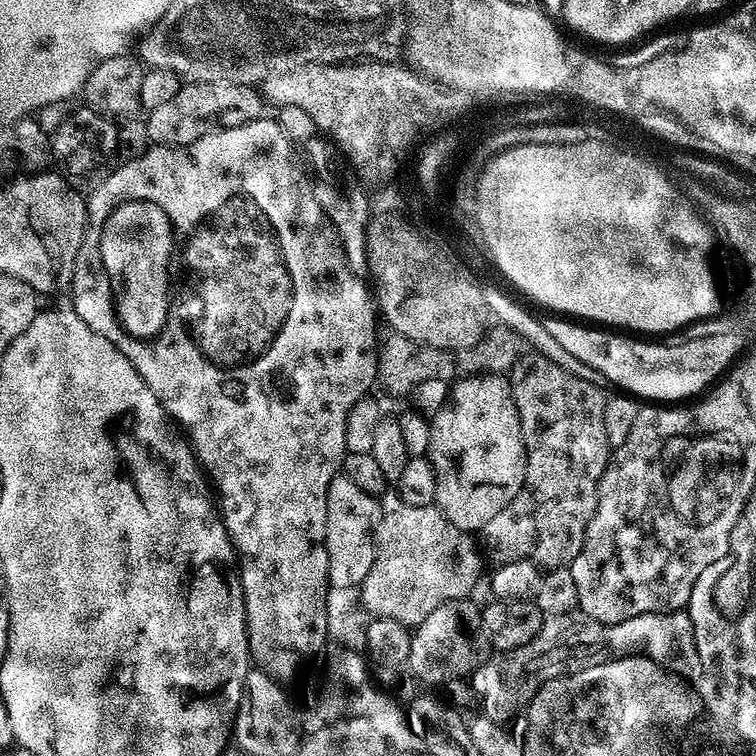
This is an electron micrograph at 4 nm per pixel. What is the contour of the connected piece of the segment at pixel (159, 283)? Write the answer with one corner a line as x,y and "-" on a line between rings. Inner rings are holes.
131,200
125,204
119,204
104,220
104,225
98,229
98,243
100,246
100,264
104,267
104,273
108,275
108,281
112,287
112,302
116,306
116,319
122,327
132,336
151,338
160,332
168,316
168,301
170,288
167,288
168,280
168,254
174,250
174,237
172,224
166,218
166,214
154,202
145,200

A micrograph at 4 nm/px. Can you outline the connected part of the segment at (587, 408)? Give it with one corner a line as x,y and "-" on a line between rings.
535,350
525,351
523,355
521,355
520,359
516,361
516,365
510,370
507,382
509,386
512,387
512,397
514,398
514,406
518,410
518,418
522,426
524,449
526,450
524,489
512,499
510,506
498,510
498,514
494,514
494,518
490,518
490,522
486,522
486,526
482,530
482,537
484,536
482,548
483,551
484,548
488,551
489,558
493,560
491,563
496,566
505,564
506,562
533,560
534,563
540,565
541,569
544,570
549,568
562,568
571,565
572,560
578,558
578,550
582,550
584,539
586,538
586,526
590,522
590,518
596,509
600,479
608,465
610,447
607,442
605,427
602,426
602,408
606,399
606,392
605,389
594,386
594,382
582,382
582,378
574,378
574,374
562,370
562,366
550,362
550,358
546,358
542,353

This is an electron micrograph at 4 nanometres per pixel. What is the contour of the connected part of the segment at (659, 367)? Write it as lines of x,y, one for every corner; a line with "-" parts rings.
716,332
713,336
696,336
681,344
655,344
644,338
642,356
636,356
644,374
646,390
633,390
631,395
644,402
688,402
707,393
725,375
732,363
737,363
736,355
741,355
745,347
740,345
740,334

